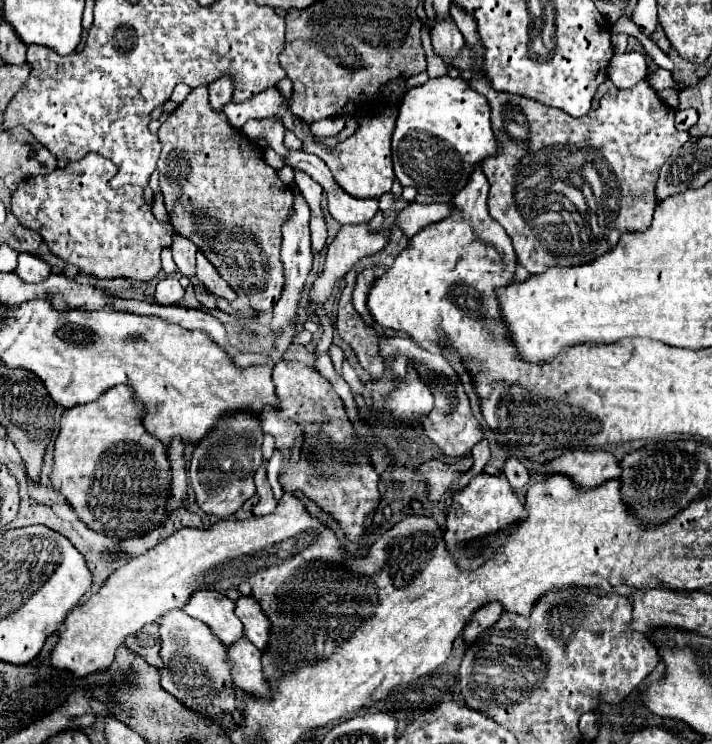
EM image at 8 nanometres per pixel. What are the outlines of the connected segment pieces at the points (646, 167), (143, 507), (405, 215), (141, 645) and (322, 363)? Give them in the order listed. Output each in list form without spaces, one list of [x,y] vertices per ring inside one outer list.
[[[484,77],[470,81],[470,87],[488,99],[492,107],[492,129],[498,141],[498,155],[484,159],[480,165],[490,183],[488,213],[512,239],[522,267],[530,273],[544,273],[550,267],[584,265],[612,251],[622,233],[648,229],[656,207],[654,185],[658,171],[672,151],[680,149],[690,135],[674,127],[674,111],[660,101],[658,93],[644,79],[616,95],[604,95],[600,105],[580,119],[532,99],[496,93]]]
[[[128,385],[112,387],[96,403],[76,405],[62,415],[60,435],[54,445],[56,465],[50,479],[84,525],[96,533],[130,539],[142,537],[164,523],[172,485],[168,449],[144,429],[142,419],[144,405],[134,399]]]
[[[410,203],[408,207],[404,207],[400,211],[400,215],[396,217],[394,225],[404,227],[406,237],[414,237],[418,231],[422,231],[426,225],[438,223],[444,217],[448,217],[448,213],[452,205],[448,203],[430,203],[430,205],[420,205],[420,203]]]
[[[156,623],[154,625],[146,625],[136,637],[128,637],[126,647],[130,647],[132,653],[144,657],[144,661],[148,661],[154,667],[162,667],[162,659],[160,659],[160,635],[156,631]]]
[[[328,353],[316,357],[316,359],[314,359],[314,367],[316,367],[320,373],[324,373],[324,377],[330,377],[332,373],[336,373],[334,367],[332,367],[332,361],[330,361],[330,355],[328,355]]]

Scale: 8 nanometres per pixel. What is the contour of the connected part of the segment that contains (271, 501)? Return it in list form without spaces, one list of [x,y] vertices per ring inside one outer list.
[[[262,463],[262,467],[256,473],[256,493],[258,493],[260,501],[252,509],[249,516],[260,517],[272,513],[276,509],[276,499],[272,495],[272,489],[268,485],[268,479],[266,479],[266,463]]]

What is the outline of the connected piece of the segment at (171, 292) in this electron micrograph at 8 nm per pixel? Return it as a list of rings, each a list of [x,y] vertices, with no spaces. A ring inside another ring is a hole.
[[[174,277],[160,279],[156,285],[156,303],[158,305],[172,305],[184,297],[184,287]]]

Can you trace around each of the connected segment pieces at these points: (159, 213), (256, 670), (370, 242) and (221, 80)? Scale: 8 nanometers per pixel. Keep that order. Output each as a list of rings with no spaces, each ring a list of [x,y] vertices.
[[[162,191],[154,193],[154,197],[152,197],[152,211],[154,211],[156,217],[160,217],[160,221],[168,219],[168,213],[166,213],[166,207],[164,207],[164,201],[162,201]]]
[[[246,637],[240,639],[236,645],[228,647],[228,659],[234,665],[234,681],[236,687],[240,687],[242,691],[260,697],[260,699],[270,699],[270,687],[268,681],[264,677],[262,671],[262,663],[260,663],[262,651],[256,649]]]
[[[344,225],[326,253],[324,271],[314,281],[312,291],[308,293],[308,303],[326,303],[334,285],[342,275],[346,275],[352,265],[362,257],[374,255],[388,243],[390,231],[368,233],[368,225]]]
[[[228,75],[218,77],[218,79],[212,81],[208,87],[210,87],[210,101],[212,101],[212,107],[214,107],[214,109],[222,109],[222,105],[232,99],[234,81],[232,81],[232,77],[228,77]]]

